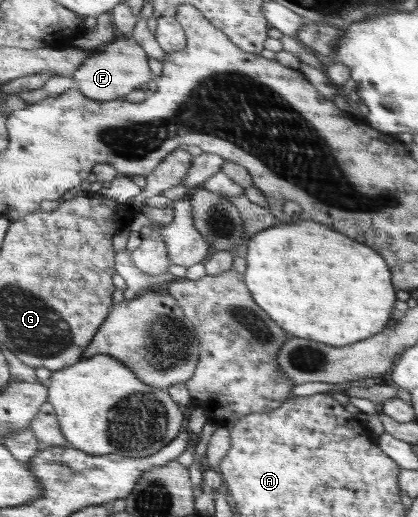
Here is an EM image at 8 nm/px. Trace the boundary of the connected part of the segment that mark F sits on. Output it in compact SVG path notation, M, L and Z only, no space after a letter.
M115 37L110 43L100 48L95 55L88 57L71 75L74 86L95 101L113 101L124 98L138 88L142 82L150 80L150 68L146 52L142 56L142 48L133 38Z

